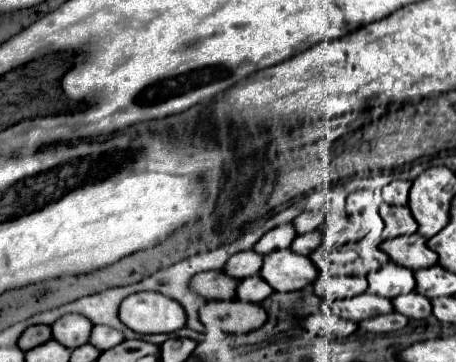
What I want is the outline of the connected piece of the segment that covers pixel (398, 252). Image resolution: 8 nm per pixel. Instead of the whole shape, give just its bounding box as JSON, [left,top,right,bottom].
[381,233,437,271]

